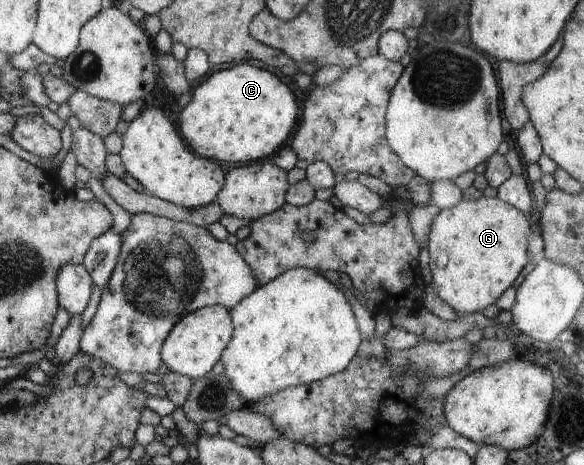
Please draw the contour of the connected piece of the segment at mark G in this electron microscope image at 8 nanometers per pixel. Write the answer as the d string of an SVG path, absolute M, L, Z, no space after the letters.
M479 197L477 200L461 199L452 208L441 209L432 220L428 234L430 260L428 268L436 293L462 314L483 311L509 288L527 266L527 218L521 209L505 204L499 197Z

